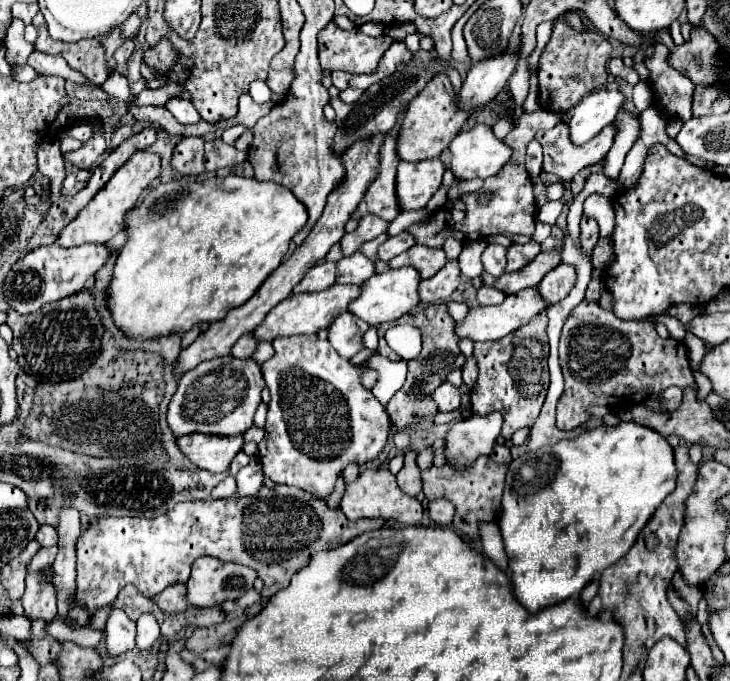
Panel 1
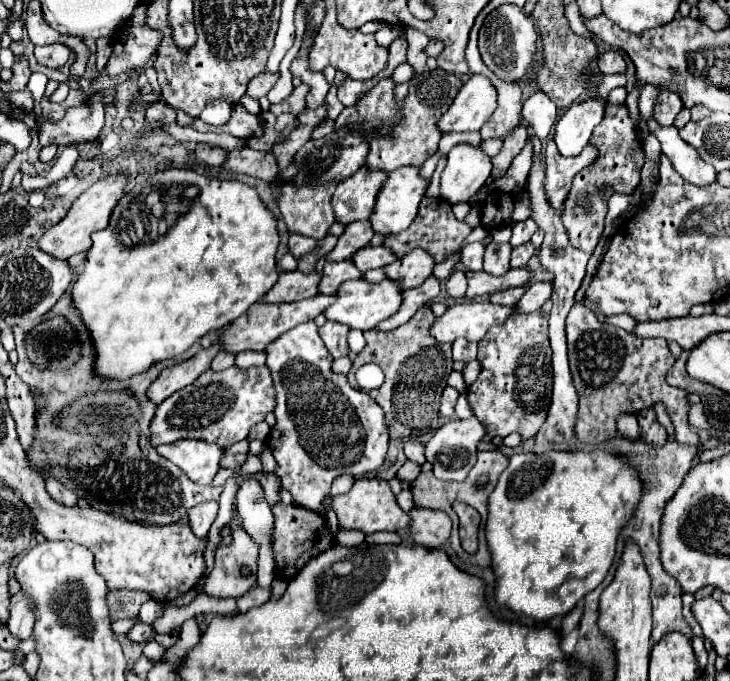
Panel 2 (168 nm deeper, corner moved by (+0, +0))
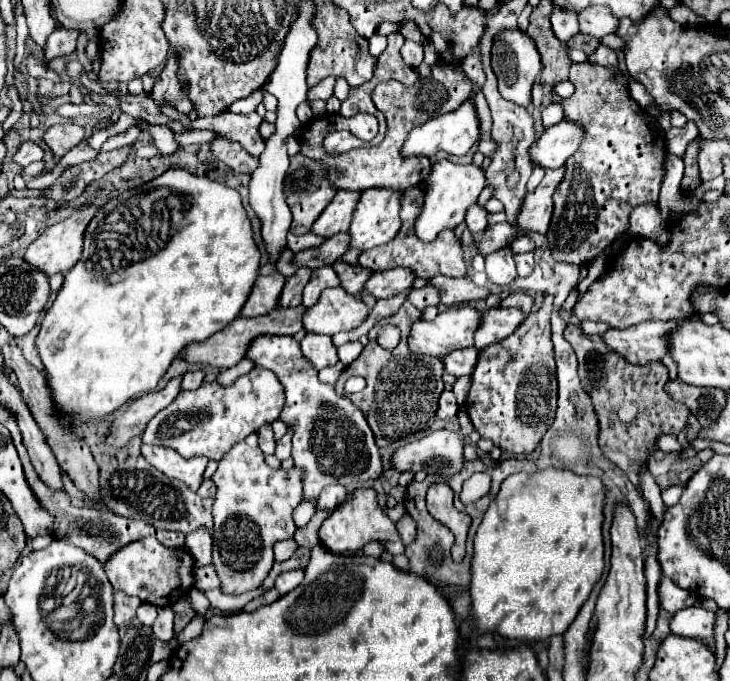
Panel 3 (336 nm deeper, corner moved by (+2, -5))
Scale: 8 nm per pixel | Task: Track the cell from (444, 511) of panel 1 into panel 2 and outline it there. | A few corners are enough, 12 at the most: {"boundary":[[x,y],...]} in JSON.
{"boundary":[[413,508],[411,538],[441,548],[451,536],[445,512]]}

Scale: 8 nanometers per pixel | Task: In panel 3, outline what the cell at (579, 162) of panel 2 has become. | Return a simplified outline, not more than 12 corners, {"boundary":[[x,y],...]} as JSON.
{"boundary":[[565,167],[547,169],[525,197],[517,229],[547,233]]}

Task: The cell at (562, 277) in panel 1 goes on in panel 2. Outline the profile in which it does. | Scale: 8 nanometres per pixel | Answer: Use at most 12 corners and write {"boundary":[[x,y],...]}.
{"boundary":[[551,282],[527,288],[515,314],[529,314],[551,298]]}

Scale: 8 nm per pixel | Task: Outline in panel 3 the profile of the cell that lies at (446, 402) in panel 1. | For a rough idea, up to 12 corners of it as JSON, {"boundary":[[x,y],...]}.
{"boundary":[[443,391],[437,417],[449,420],[459,407],[453,391]]}

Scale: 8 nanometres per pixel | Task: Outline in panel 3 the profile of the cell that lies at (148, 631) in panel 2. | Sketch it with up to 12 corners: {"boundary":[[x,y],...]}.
{"boundary":[[171,607],[159,609],[159,617],[152,625],[153,635],[161,641],[173,637]]}

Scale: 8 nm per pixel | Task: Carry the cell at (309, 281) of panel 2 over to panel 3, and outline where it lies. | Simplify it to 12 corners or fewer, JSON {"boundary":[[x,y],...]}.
{"boundary":[[257,277],[241,315],[277,309],[285,277]]}

